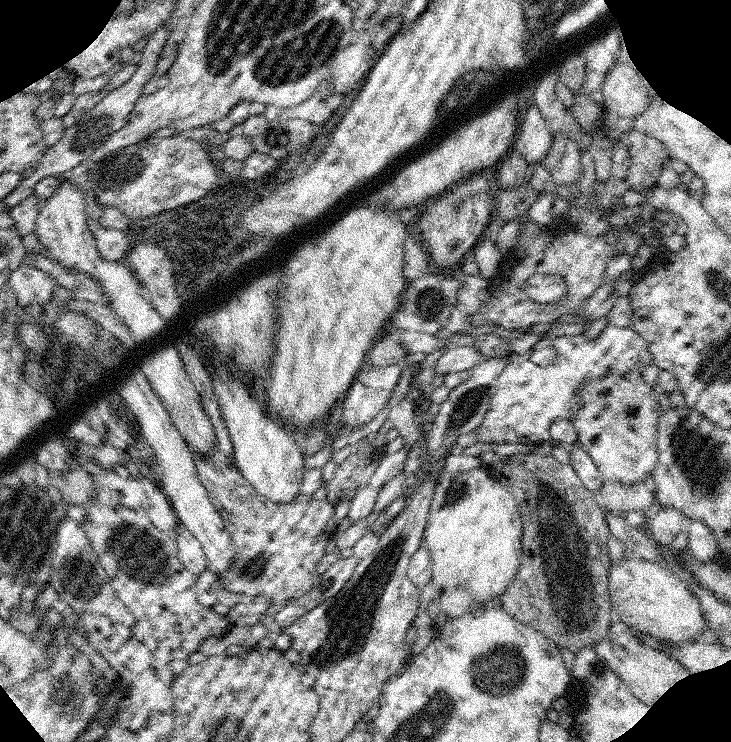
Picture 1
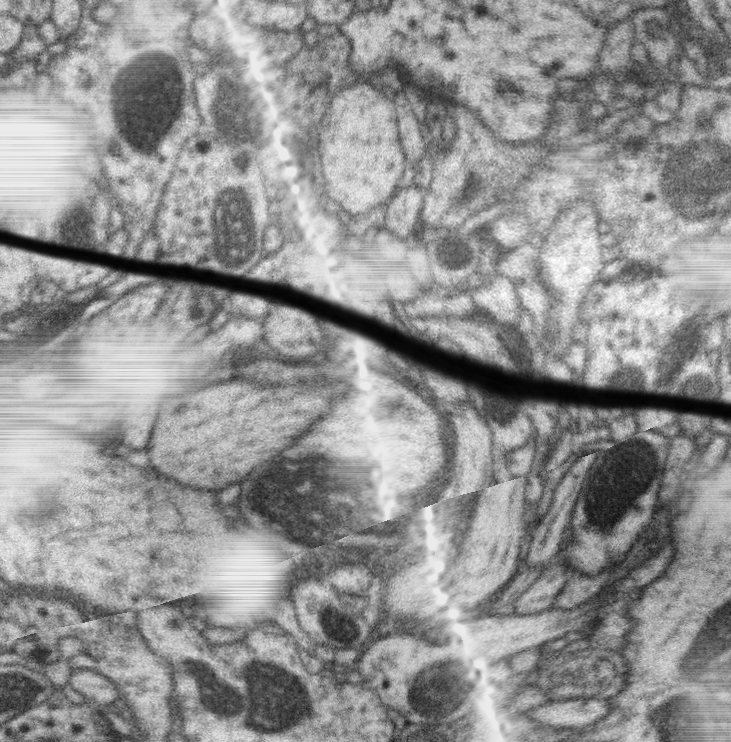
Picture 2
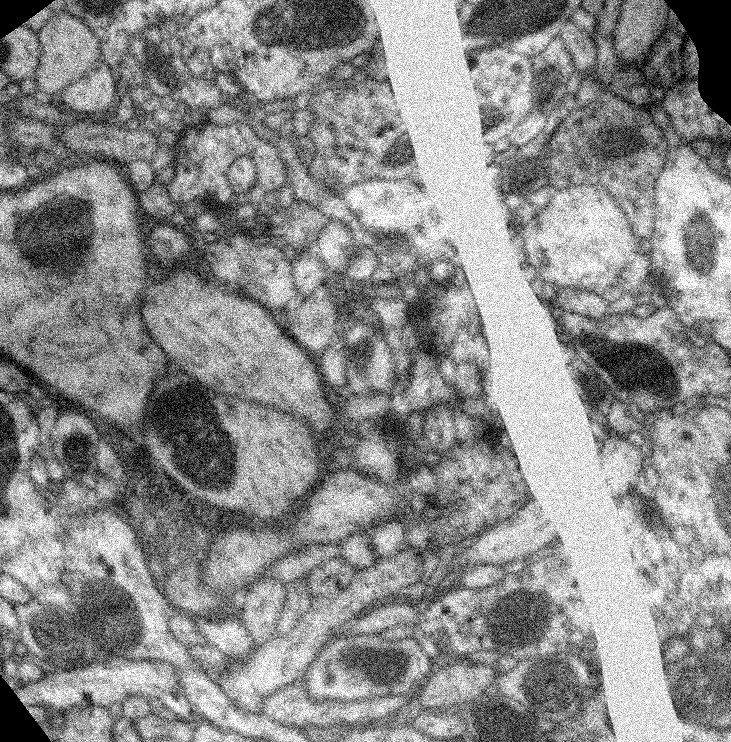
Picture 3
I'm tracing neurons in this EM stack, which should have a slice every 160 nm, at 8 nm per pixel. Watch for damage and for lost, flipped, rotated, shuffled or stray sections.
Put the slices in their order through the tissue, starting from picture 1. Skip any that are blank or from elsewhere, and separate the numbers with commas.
1, 3, 2

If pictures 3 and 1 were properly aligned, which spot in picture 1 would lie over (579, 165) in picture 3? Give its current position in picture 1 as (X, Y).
(548, 524)

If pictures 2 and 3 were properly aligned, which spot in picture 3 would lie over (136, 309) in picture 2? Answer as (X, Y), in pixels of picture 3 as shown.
(249, 150)

